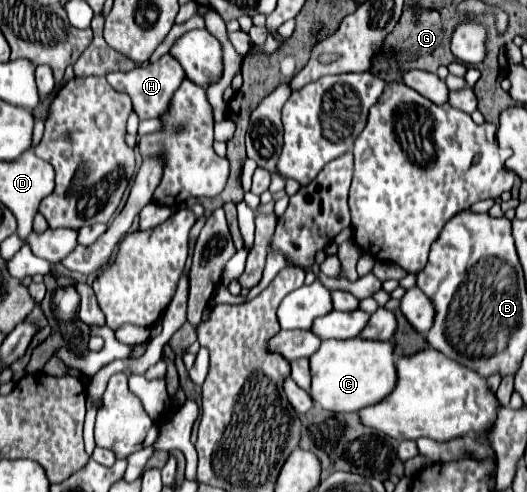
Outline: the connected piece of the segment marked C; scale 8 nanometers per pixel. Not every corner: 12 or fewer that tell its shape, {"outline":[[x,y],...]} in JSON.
{"outline":[[390,340],[322,342],[310,398],[358,412],[396,384]]}

